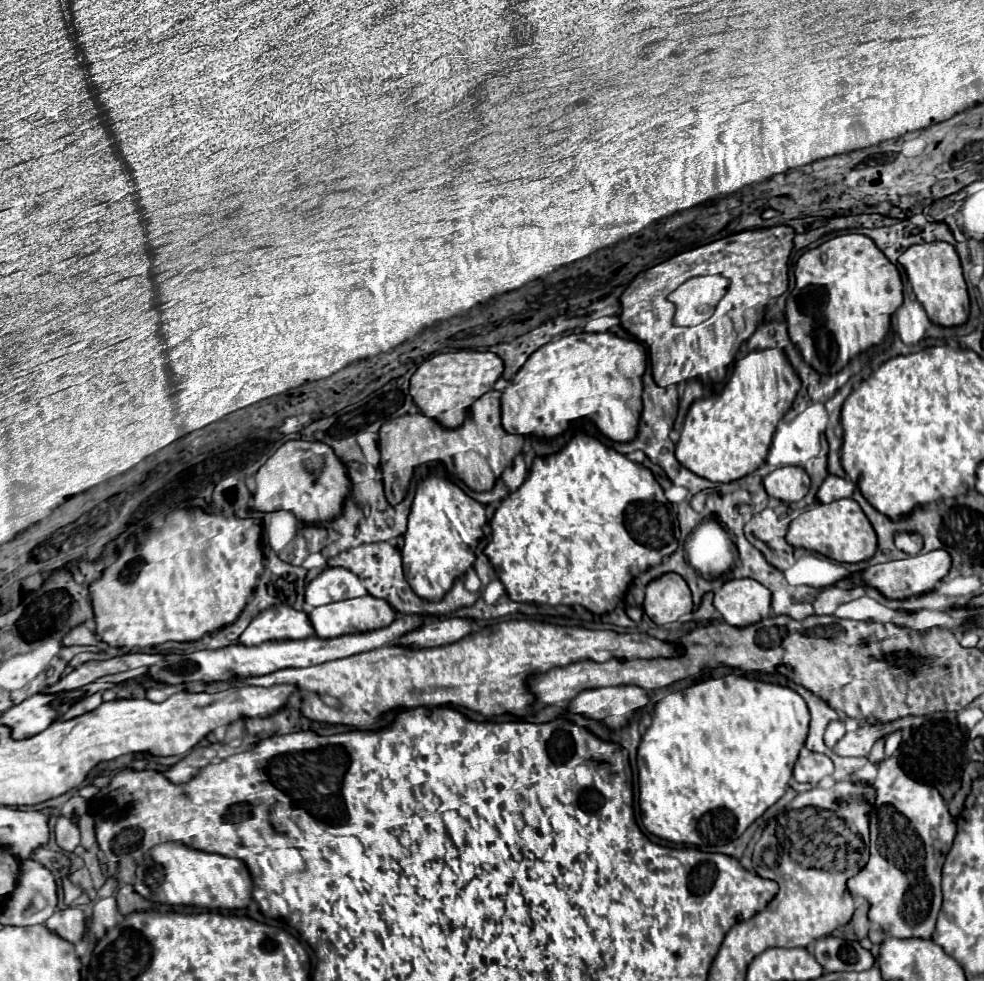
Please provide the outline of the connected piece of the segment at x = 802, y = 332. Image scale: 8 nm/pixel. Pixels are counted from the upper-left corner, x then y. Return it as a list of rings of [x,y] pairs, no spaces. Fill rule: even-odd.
[[[841,234],[841,236],[835,236],[831,238],[829,242],[821,244],[819,248],[813,248],[813,250],[807,250],[795,264],[795,288],[793,292],[787,296],[787,308],[785,308],[785,322],[787,322],[787,328],[789,328],[789,338],[791,342],[799,348],[803,360],[813,368],[817,370],[819,374],[835,374],[839,372],[853,356],[857,356],[859,352],[867,350],[869,346],[877,346],[885,340],[887,332],[889,332],[889,324],[891,324],[891,314],[903,304],[903,284],[901,284],[901,276],[899,276],[899,270],[895,268],[895,264],[891,264],[885,254],[875,246],[875,242],[867,236],[861,236],[861,234]]]

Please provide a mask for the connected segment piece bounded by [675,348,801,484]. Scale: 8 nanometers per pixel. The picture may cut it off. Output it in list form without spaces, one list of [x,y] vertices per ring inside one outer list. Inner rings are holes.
[[[779,348],[755,350],[735,362],[733,376],[719,396],[693,402],[687,412],[675,456],[693,474],[709,482],[733,482],[757,470],[765,458],[777,422],[785,416],[801,380]]]

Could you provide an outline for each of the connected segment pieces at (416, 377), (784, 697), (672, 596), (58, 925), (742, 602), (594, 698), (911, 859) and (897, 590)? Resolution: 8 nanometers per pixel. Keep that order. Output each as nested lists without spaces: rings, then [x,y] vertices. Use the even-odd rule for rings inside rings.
[[[459,350],[437,354],[425,360],[411,376],[411,396],[425,416],[437,420],[445,428],[459,428],[465,420],[467,408],[485,392],[493,390],[493,384],[501,378],[501,374],[503,360],[493,352]]]
[[[703,676],[703,678],[705,678],[703,682],[683,692],[673,692],[657,702],[653,712],[653,722],[649,730],[643,734],[639,744],[637,768],[639,768],[639,806],[643,814],[643,826],[661,840],[707,850],[711,846],[729,844],[731,840],[739,838],[767,808],[771,808],[785,794],[785,790],[789,788],[789,782],[793,780],[793,768],[799,758],[799,752],[805,746],[805,740],[809,736],[809,710],[805,700],[791,688],[783,688],[783,686],[767,684],[759,680],[749,680],[745,676],[727,676],[719,680],[713,680],[709,676]]]
[[[665,574],[661,576],[659,580],[653,580],[649,586],[647,586],[647,594],[645,594],[645,614],[657,624],[657,626],[663,626],[663,624],[669,624],[669,622],[677,622],[681,616],[685,614],[691,614],[693,612],[693,600],[691,600],[691,590],[687,586],[687,582],[679,576],[679,574]]]
[[[65,908],[65,910],[57,910],[45,922],[45,926],[51,932],[65,938],[67,942],[77,944],[83,938],[83,932],[85,932],[85,918],[83,918],[83,912],[79,908]]]
[[[751,578],[729,580],[715,594],[713,604],[727,624],[745,628],[771,614],[771,592]]]
[[[611,686],[583,690],[571,702],[571,710],[587,718],[605,722],[611,730],[623,728],[633,714],[649,704],[649,692],[639,686]]]
[[[885,760],[879,764],[875,780],[877,800],[871,810],[871,856],[867,866],[853,876],[847,886],[853,896],[863,896],[871,902],[869,920],[879,924],[887,936],[893,938],[931,938],[935,920],[941,908],[941,868],[947,852],[957,836],[955,818],[949,814],[945,800],[933,786],[919,784],[903,774],[897,760]]]
[[[933,550],[929,554],[921,556],[911,556],[905,560],[895,560],[895,562],[885,562],[885,564],[875,564],[865,568],[861,574],[855,574],[857,578],[863,580],[863,584],[879,590],[889,600],[905,600],[911,596],[921,596],[925,592],[931,592],[933,586],[947,576],[951,566],[951,558],[945,550]]]

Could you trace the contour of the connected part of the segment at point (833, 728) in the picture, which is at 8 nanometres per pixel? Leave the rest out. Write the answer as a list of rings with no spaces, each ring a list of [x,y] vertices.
[[[843,720],[831,722],[831,724],[827,726],[827,730],[825,730],[825,744],[827,744],[829,748],[833,748],[833,746],[843,738],[843,734],[845,734],[845,724],[843,724]]]

